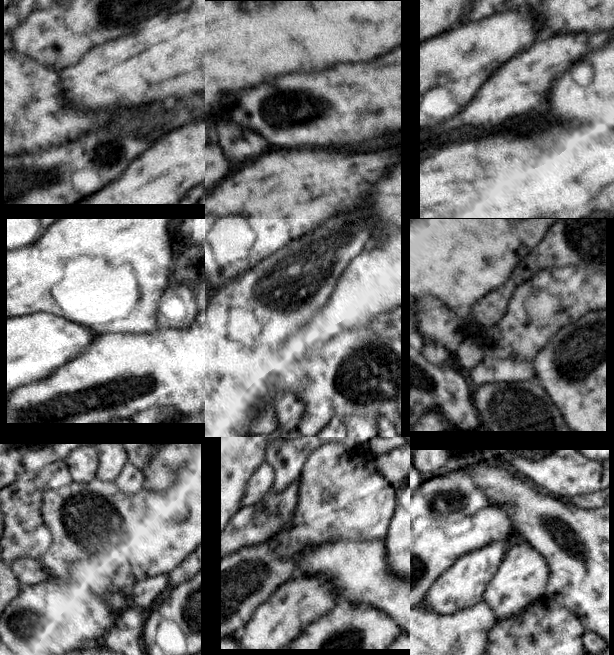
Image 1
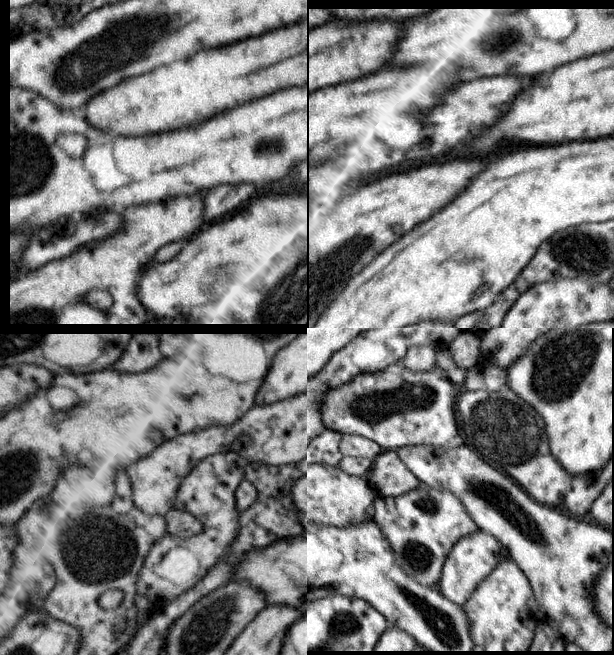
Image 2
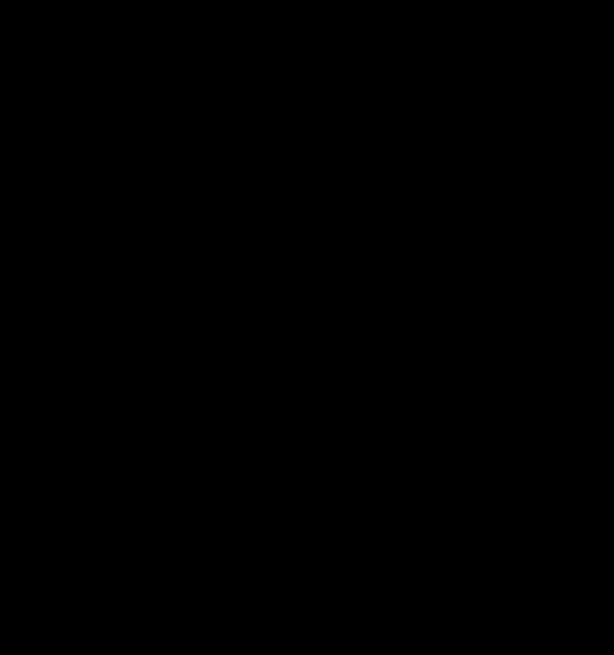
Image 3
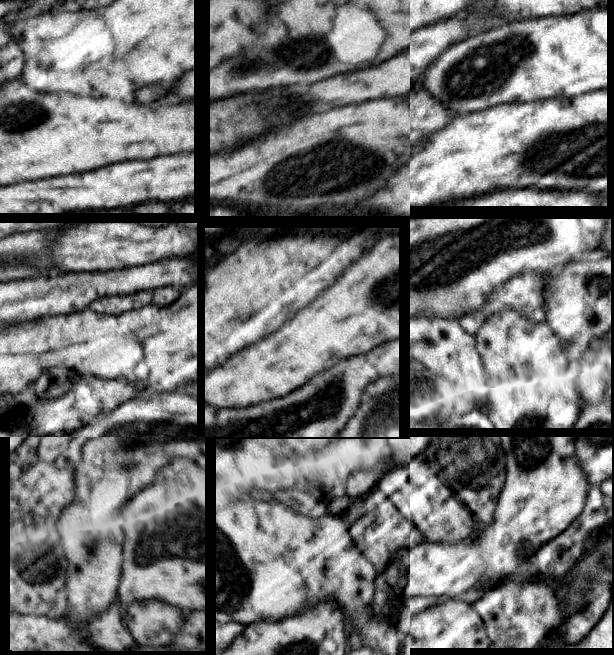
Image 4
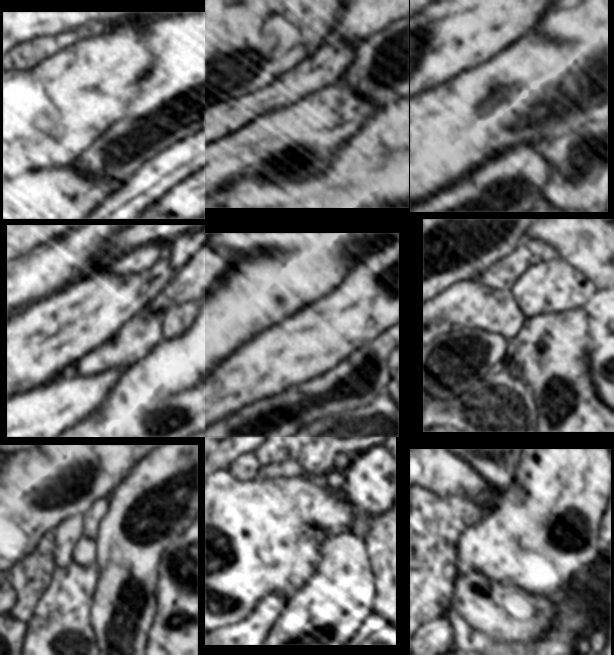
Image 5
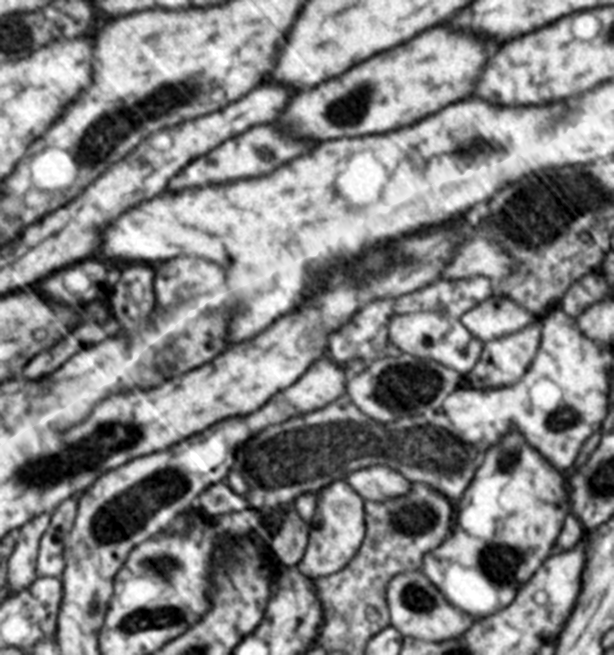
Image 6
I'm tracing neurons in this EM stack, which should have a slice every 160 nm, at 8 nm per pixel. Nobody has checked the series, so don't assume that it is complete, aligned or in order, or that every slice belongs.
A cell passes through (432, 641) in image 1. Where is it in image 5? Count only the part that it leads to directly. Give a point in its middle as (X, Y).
(233, 545)

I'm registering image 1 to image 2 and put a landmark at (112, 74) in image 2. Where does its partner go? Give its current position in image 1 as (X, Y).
(118, 34)

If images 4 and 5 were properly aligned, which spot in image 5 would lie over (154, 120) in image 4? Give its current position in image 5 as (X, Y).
(129, 167)

